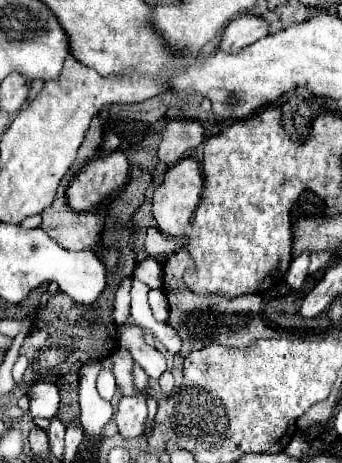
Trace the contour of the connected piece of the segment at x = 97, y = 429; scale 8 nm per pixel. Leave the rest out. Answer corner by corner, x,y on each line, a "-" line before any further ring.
87,362
79,370
79,406
81,406
81,426
89,440
97,440
103,426
113,416
113,408
103,400
95,388
97,374
101,370
99,362

